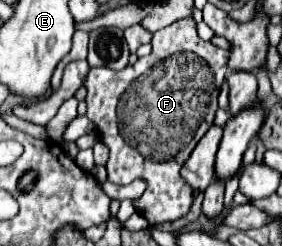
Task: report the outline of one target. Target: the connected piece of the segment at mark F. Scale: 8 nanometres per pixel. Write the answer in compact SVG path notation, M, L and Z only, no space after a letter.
M186 17L154 33L152 53L148 57L140 57L134 65L128 65L122 71L112 71L108 67L94 67L84 79L84 85L88 89L86 117L96 123L102 141L106 135L106 145L110 147L110 159L106 163L108 181L114 185L128 185L136 177L148 181L144 197L132 201L136 213L148 221L148 227L156 227L166 221L172 223L184 217L192 207L194 189L182 179L180 169L184 161L190 157L196 143L214 123L220 85L228 71L226 63L228 63L228 49L214 47L210 41L200 39L196 33L196 21L192 17Z

